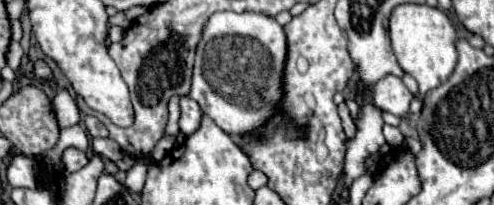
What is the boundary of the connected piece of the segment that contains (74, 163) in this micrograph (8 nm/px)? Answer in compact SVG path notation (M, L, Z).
M69 148L65 154L63 154L63 172L65 174L71 174L71 172L77 172L79 168L83 168L87 164L87 156L85 152L79 152L75 148Z

